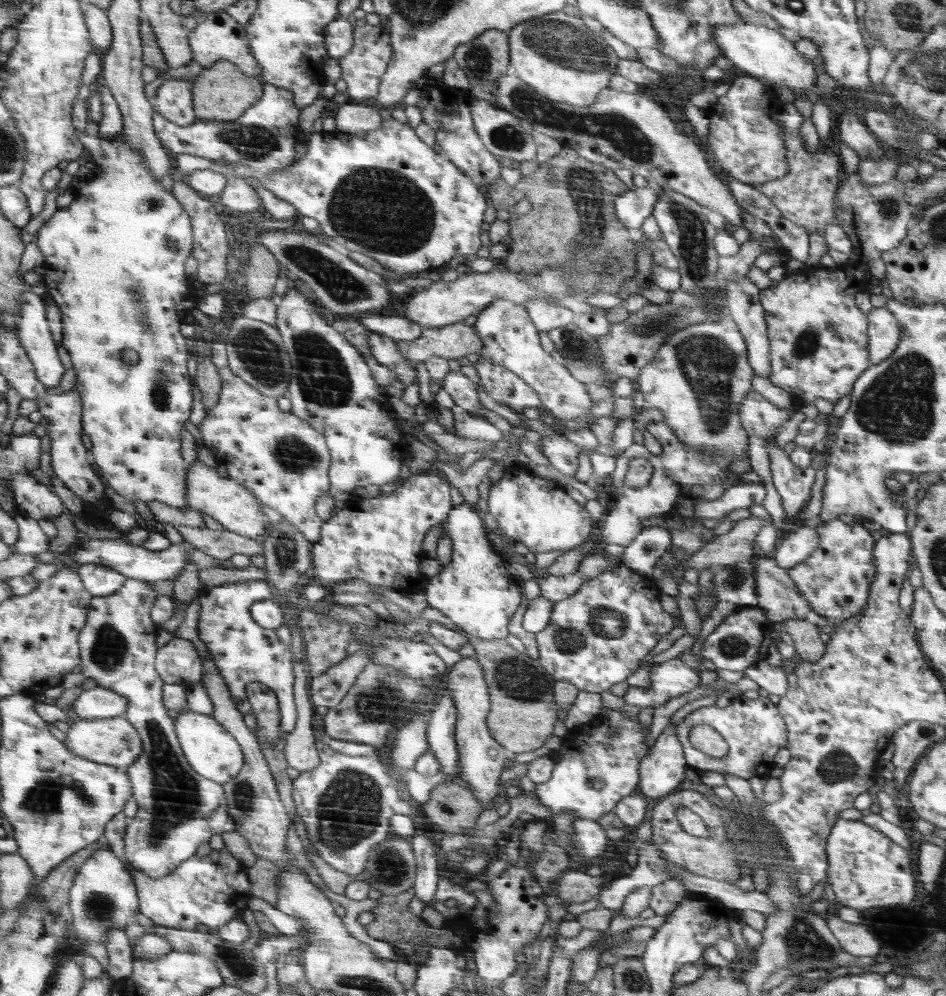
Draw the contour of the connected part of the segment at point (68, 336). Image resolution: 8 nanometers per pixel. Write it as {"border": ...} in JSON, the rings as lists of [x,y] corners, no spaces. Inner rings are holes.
{"border":[[[77,128],[77,133],[81,141],[90,150],[90,159],[97,166],[103,168],[103,173],[100,176],[92,178],[88,186],[84,185],[84,192],[79,192],[69,207],[58,210],[43,225],[39,231],[38,243],[40,243],[42,253],[47,257],[44,268],[48,269],[48,278],[43,279],[43,283],[61,308],[63,314],[62,343],[69,351],[74,369],[78,373],[77,388],[82,393],[84,399],[85,409],[83,419],[85,432],[91,436],[94,443],[92,450],[94,462],[106,483],[120,495],[131,501],[160,501],[181,509],[190,509],[190,503],[187,502],[188,478],[186,470],[186,466],[189,466],[189,464],[184,462],[184,458],[180,454],[180,432],[182,432],[184,422],[189,419],[188,416],[190,416],[190,410],[192,410],[192,386],[190,386],[188,368],[186,368],[188,348],[186,348],[184,336],[180,334],[181,320],[176,318],[176,314],[182,311],[186,313],[193,312],[198,306],[191,301],[186,303],[182,302],[190,294],[190,286],[184,286],[186,284],[184,262],[190,256],[194,245],[194,242],[192,242],[192,223],[187,211],[184,210],[184,207],[178,202],[178,199],[172,196],[161,182],[156,180],[153,172],[148,168],[148,161],[145,159],[145,156],[131,146],[129,140],[124,137],[124,134],[120,134],[120,136],[115,136],[114,138],[105,137],[102,134],[94,137],[86,132],[82,132],[79,128]],[[169,242],[175,243],[176,250],[171,250],[168,247]],[[124,350],[136,350],[140,358],[138,363],[128,364],[126,360],[122,360],[124,358]]]}

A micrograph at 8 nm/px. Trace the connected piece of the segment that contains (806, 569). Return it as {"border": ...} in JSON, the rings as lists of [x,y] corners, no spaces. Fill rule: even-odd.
{"border":[[[828,521],[817,528],[819,545],[804,562],[787,568],[790,578],[797,584],[812,610],[824,616],[828,624],[843,624],[858,617],[868,606],[871,586],[876,578],[874,548],[880,538],[866,526]]]}

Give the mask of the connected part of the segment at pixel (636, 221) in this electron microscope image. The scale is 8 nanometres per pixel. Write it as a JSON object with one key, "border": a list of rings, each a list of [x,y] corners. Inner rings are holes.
{"border":[[[649,184],[620,194],[614,204],[619,221],[628,229],[640,229],[644,219],[651,215],[654,203],[662,191],[665,189],[660,185]]]}

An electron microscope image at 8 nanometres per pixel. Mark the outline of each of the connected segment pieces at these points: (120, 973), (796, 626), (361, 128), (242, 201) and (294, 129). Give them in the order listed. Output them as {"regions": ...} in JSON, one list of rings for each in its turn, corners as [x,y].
{"regions":[[[[124,927],[112,929],[106,946],[110,954],[107,972],[112,973],[116,980],[132,976],[135,971],[135,954],[126,929]]],[[[791,618],[783,621],[784,632],[794,641],[798,656],[805,662],[818,662],[826,652],[826,644],[820,639],[820,628],[806,619]]],[[[344,99],[335,116],[336,128],[339,131],[353,135],[363,135],[371,130],[376,130],[381,122],[379,111],[367,105],[353,104]]],[[[234,174],[227,177],[226,186],[216,199],[220,207],[234,217],[241,212],[262,211],[263,201],[259,191],[243,177]]],[[[268,83],[258,102],[236,121],[209,121],[196,119],[188,126],[178,126],[157,112],[153,113],[153,127],[160,142],[174,156],[191,154],[208,160],[229,160],[251,167],[253,174],[272,174],[286,170],[296,158],[296,142],[300,140],[298,118],[292,91]]]]}

